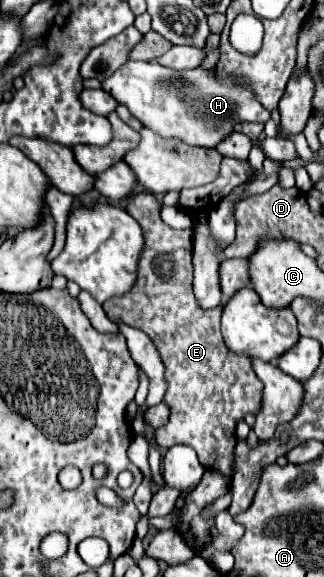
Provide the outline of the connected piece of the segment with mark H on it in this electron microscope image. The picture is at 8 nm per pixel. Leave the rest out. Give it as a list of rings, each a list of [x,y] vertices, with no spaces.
[[[128,60],[112,78],[102,82],[102,88],[112,94],[120,104],[124,104],[144,126],[152,128],[164,138],[176,138],[190,146],[202,146],[202,148],[216,148],[226,136],[234,132],[234,126],[240,122],[266,123],[270,120],[270,112],[256,100],[256,96],[250,90],[248,82],[242,82],[236,74],[226,74],[224,78],[218,78],[216,70],[208,68],[192,68],[192,70],[170,70],[156,62],[134,62]]]

